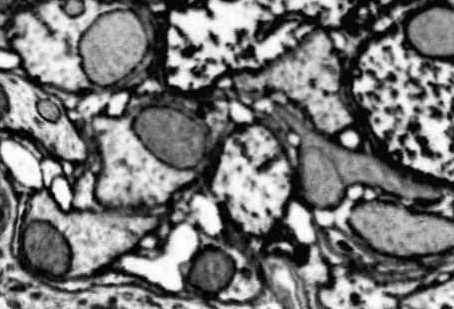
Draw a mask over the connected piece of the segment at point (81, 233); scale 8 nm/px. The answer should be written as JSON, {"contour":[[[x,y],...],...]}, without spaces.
{"contour":[[[41,189],[31,195],[27,203],[27,213],[25,213],[25,223],[31,221],[47,221],[53,225],[67,241],[69,251],[71,251],[71,261],[69,261],[69,271],[65,277],[89,277],[99,273],[101,269],[109,267],[117,257],[123,253],[135,251],[139,239],[147,233],[153,233],[155,227],[159,225],[159,217],[153,215],[125,215],[119,209],[107,209],[103,213],[93,213],[93,211],[61,211],[55,199],[47,189]]]}

